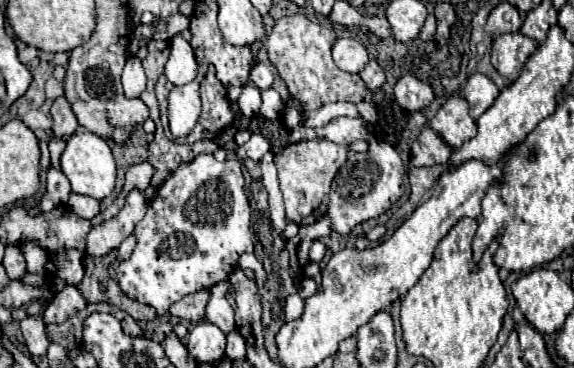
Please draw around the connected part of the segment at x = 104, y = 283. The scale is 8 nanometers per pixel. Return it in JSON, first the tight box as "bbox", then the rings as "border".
{"bbox":[76,255,156,321],"border":[[[86,255],[84,259],[84,265],[86,265],[86,275],[84,279],[76,285],[76,289],[84,295],[86,303],[100,303],[100,301],[106,301],[106,303],[112,303],[116,307],[120,307],[122,311],[126,311],[128,315],[132,315],[136,321],[144,319],[144,321],[150,321],[150,319],[156,319],[156,311],[148,305],[142,305],[142,303],[134,303],[132,299],[128,299],[116,281],[110,279],[108,275],[108,267],[110,263],[108,261],[100,261],[102,257],[90,257]]]}

